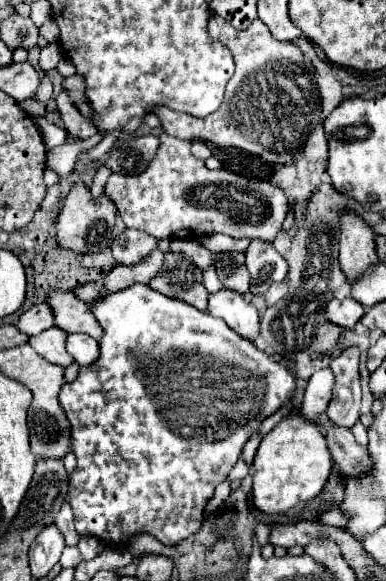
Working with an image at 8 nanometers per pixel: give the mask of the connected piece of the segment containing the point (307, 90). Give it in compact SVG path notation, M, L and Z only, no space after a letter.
M212 16L208 34L226 44L236 64L224 102L206 118L194 118L172 108L154 108L162 130L184 140L204 140L216 148L240 148L270 164L294 162L312 130L324 120L320 90L312 70L304 64L302 50L292 42L276 40L262 20L254 20L246 30L234 30L220 16Z

